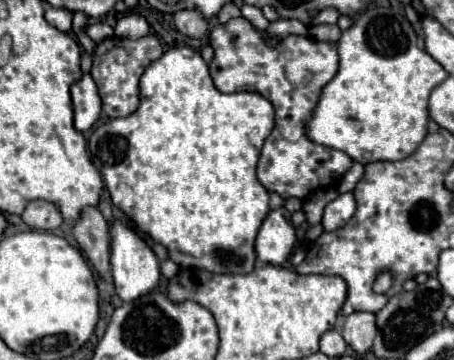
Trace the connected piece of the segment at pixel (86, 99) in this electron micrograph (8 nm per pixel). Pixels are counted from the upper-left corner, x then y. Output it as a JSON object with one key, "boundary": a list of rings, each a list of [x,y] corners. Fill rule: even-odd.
{"boundary":[[[83,75],[77,83],[71,85],[73,101],[73,125],[77,131],[87,131],[99,119],[101,99],[97,95],[95,81],[91,75]]]}

